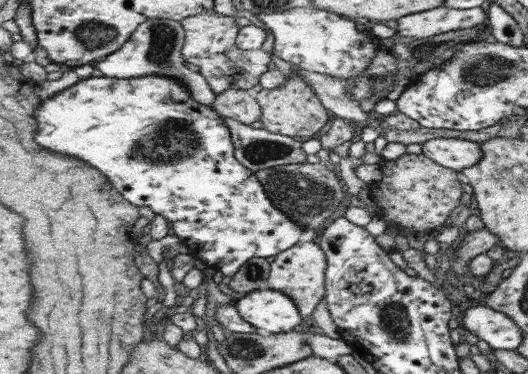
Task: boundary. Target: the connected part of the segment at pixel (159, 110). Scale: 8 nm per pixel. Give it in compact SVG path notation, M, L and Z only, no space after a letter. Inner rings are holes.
M98 74L90 79L81 79L69 88L54 94L50 98L46 98L42 103L42 109L38 109L37 115L38 143L44 149L50 149L52 153L62 153L62 155L68 155L68 157L74 157L74 159L82 159L86 163L90 161L92 167L96 167L100 173L106 173L106 177L112 181L112 185L128 201L138 207L148 207L154 214L166 217L171 223L172 234L190 247L190 254L199 258L207 267L213 268L215 271L218 270L223 275L232 278L240 271L242 265L246 264L248 260L252 260L253 257L275 257L287 249L293 248L294 245L309 239L311 235L311 230L306 225L302 225L300 221L294 221L283 210L277 209L273 199L266 193L261 178L238 161L236 145L233 141L233 131L230 129L230 125L226 123L226 118L218 113L216 109L198 103L194 99L194 95L190 93L190 89L186 85L182 85L178 79L150 75L148 77L134 77L134 79L116 81L114 77L104 77Z

